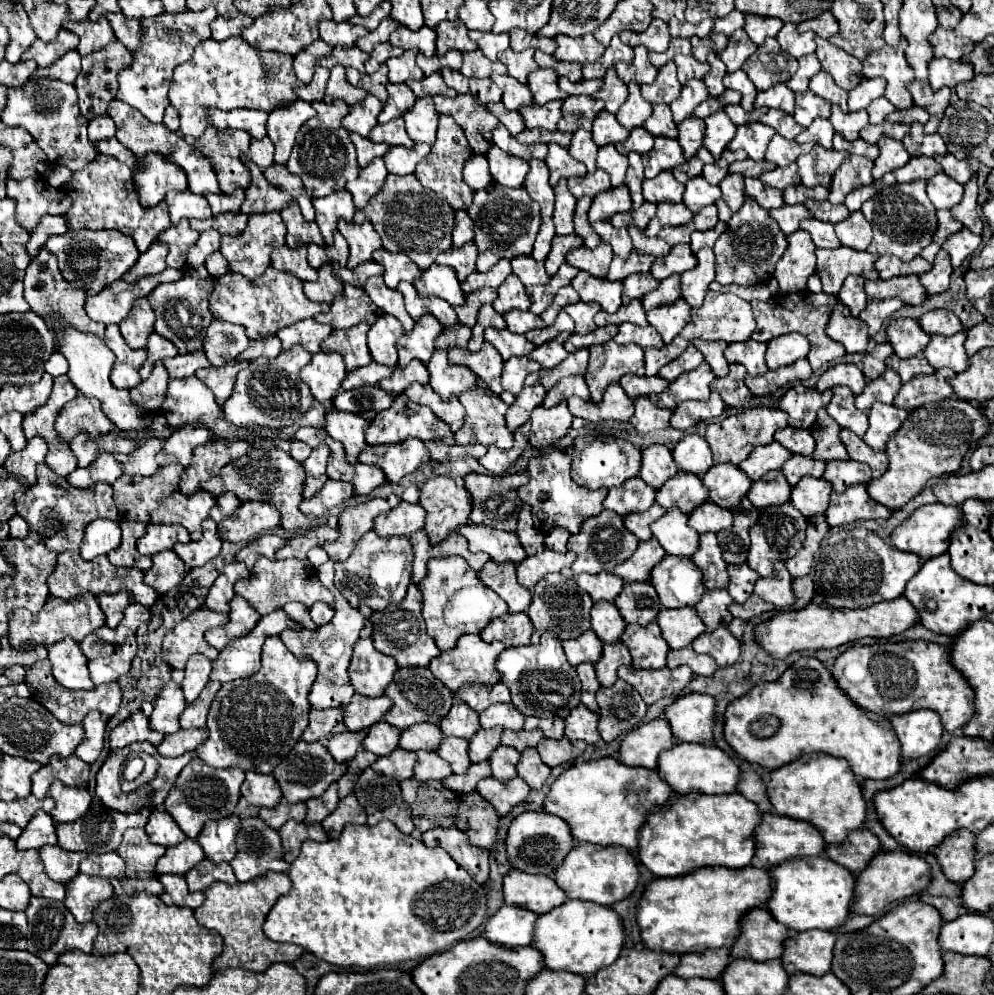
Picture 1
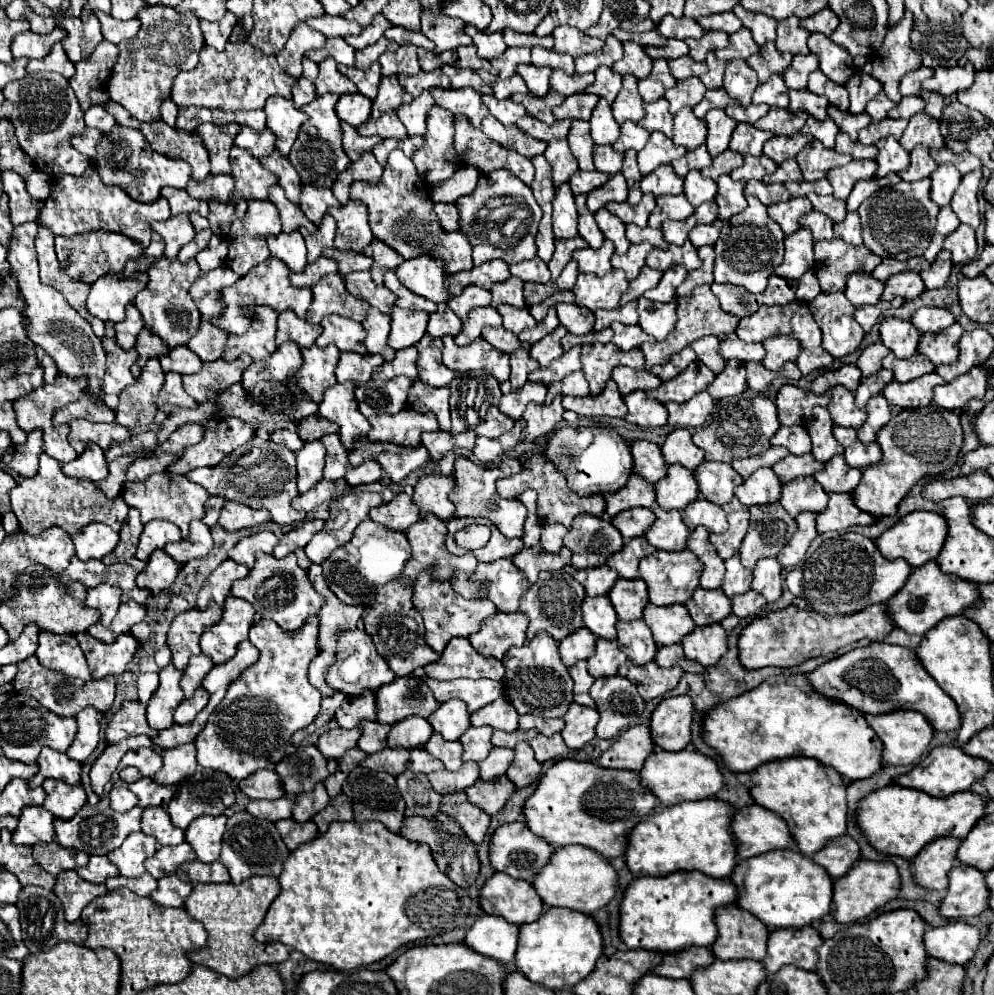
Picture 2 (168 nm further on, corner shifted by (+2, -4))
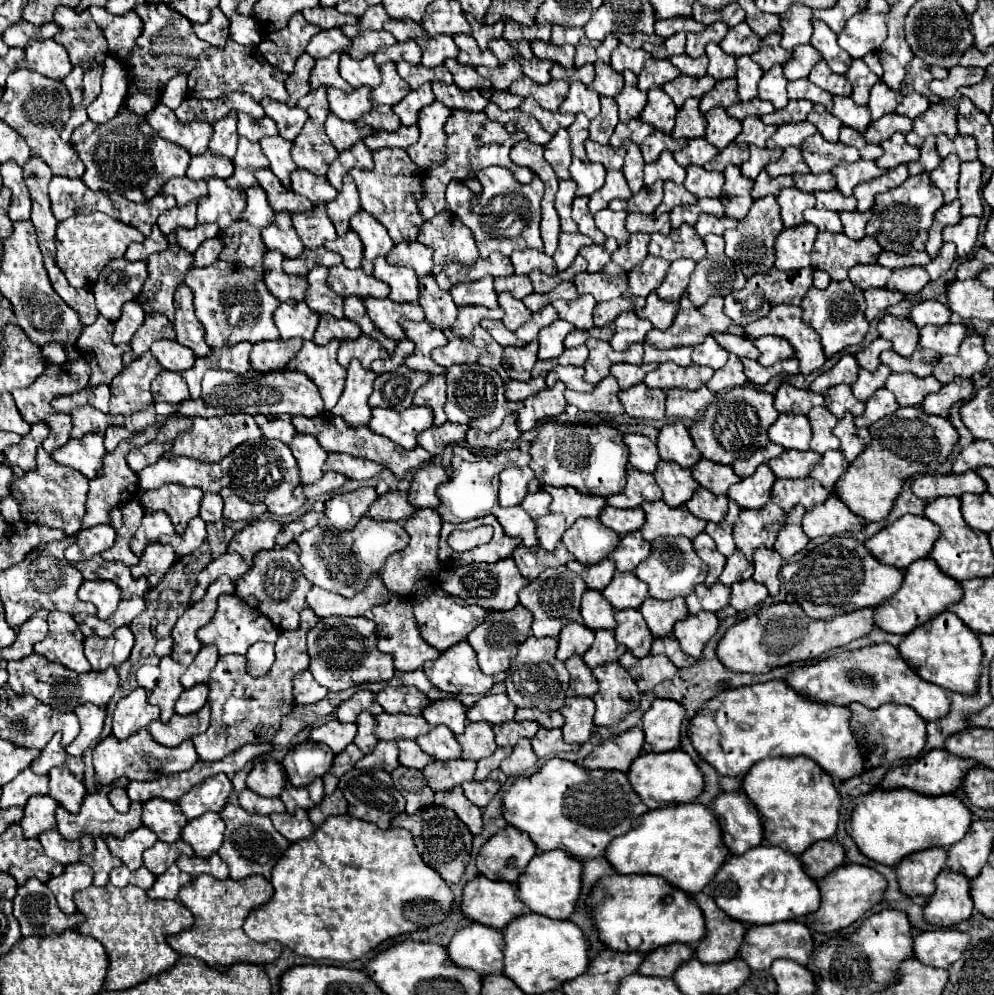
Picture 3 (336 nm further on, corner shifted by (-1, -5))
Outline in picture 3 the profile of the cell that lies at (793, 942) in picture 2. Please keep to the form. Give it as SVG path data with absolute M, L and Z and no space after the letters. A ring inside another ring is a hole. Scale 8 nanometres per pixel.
M782 921L780 925L764 925L764 927L754 925L754 927L750 927L744 937L744 945L740 947L740 957L754 971L762 971L762 969L768 969L774 959L792 959L800 965L808 965L812 949L814 949L814 939L812 939L812 931L808 929L806 923Z

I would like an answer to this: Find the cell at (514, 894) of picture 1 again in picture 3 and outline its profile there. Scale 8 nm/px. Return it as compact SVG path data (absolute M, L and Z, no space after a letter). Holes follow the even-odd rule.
M478 875L464 887L460 905L472 921L496 929L504 929L512 919L526 913L516 883L492 881L484 875Z

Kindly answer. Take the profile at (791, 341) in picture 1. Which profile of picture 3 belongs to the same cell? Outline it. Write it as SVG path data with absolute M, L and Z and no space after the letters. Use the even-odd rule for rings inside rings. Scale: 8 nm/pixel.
M758 337L754 341L754 345L760 349L760 359L758 363L764 365L764 367L772 367L774 363L778 361L784 361L784 359L792 359L796 357L792 345L788 341L784 341L782 337Z

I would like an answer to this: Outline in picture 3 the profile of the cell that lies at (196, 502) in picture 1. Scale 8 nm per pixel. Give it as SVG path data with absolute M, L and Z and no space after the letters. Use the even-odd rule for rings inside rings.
M164 483L158 489L142 489L138 501L146 513L164 511L172 519L176 533L182 535L188 521L198 515L202 495L204 493L196 487L190 489L180 483Z

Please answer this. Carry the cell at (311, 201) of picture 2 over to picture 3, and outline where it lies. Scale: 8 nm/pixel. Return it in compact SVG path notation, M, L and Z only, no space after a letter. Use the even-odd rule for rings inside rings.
M296 169L296 173L292 173L292 191L302 197L306 195L314 205L328 203L338 195L338 191L332 189L332 185L328 185L328 179L304 173L304 169Z

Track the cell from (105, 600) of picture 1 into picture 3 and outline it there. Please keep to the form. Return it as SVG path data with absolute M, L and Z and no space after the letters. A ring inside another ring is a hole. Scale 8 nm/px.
M84 581L82 587L78 589L78 597L82 601L94 603L98 609L98 617L100 619L108 619L112 617L112 613L116 611L118 603L120 603L120 587L112 585L110 581Z

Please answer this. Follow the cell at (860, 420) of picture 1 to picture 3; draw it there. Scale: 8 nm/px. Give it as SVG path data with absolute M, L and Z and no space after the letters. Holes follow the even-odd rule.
M834 385L832 389L828 389L828 397L830 397L828 409L838 419L842 419L846 413L852 413L854 417L860 417L864 413L864 403L856 401L848 385Z

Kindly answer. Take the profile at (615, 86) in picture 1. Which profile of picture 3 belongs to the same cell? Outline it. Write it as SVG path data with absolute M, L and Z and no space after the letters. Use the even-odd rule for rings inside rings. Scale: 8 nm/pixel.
M596 63L594 67L596 67L596 81L590 87L600 95L616 97L624 87L624 77L606 63Z

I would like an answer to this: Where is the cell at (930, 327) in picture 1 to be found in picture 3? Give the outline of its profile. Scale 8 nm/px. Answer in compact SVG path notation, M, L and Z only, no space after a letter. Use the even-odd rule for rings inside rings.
M922 301L910 313L910 319L914 321L916 327L948 325L950 317L952 317L950 309L946 305L940 305L938 301Z

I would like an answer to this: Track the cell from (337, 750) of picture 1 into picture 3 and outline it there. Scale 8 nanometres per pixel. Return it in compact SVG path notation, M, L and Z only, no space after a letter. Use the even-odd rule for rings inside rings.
M330 721L322 727L312 729L312 741L328 745L334 753L344 751L346 745L350 745L356 737L356 723L340 723L340 721Z

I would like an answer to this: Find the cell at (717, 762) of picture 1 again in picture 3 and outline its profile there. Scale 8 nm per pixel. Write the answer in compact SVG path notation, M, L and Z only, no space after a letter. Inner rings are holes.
M674 749L674 751L668 751L668 753L644 753L644 755L636 757L636 761L632 763L632 767L630 767L630 771L626 775L632 781L632 787L636 789L636 793L640 793L640 799L650 809L662 807L662 803L664 805L690 803L706 787L704 773L692 761L692 757L682 749Z

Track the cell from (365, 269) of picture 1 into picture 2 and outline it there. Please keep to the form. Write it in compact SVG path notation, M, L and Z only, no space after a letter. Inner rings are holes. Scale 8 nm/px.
M325 248L323 254L339 262L339 274L347 274L355 270L369 270L373 264L373 260L369 260L367 256L359 252L341 252L339 248Z

